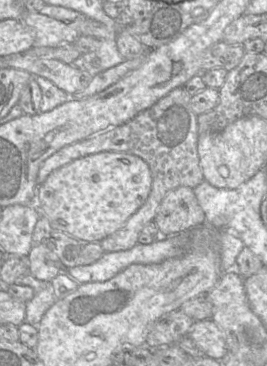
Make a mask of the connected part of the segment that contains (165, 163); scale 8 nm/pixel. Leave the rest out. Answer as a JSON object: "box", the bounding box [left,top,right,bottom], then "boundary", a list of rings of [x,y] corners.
{"box":[37,87,204,252],"boundary":[[[177,87],[123,125],[64,146],[41,164],[37,185],[41,185],[52,171],[91,154],[113,151],[130,153],[143,159],[152,174],[152,187],[147,200],[119,230],[100,242],[105,252],[131,249],[138,243],[142,229],[155,219],[158,207],[168,192],[181,186],[194,189],[204,180],[197,151],[197,115],[190,106],[190,100],[191,95],[183,87]]]}

